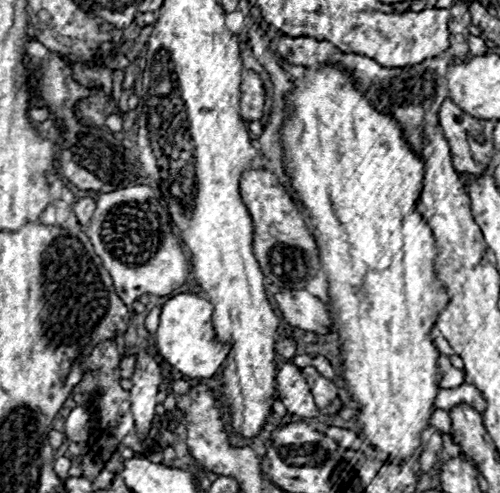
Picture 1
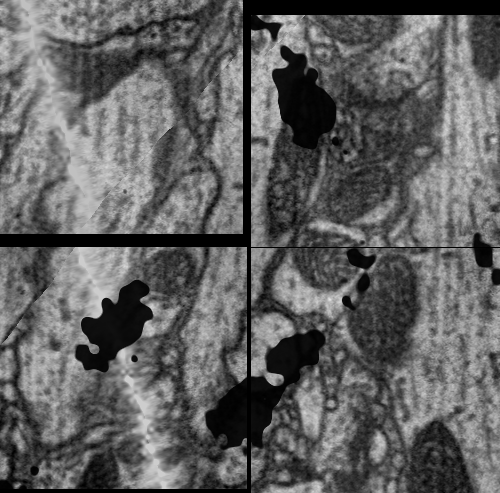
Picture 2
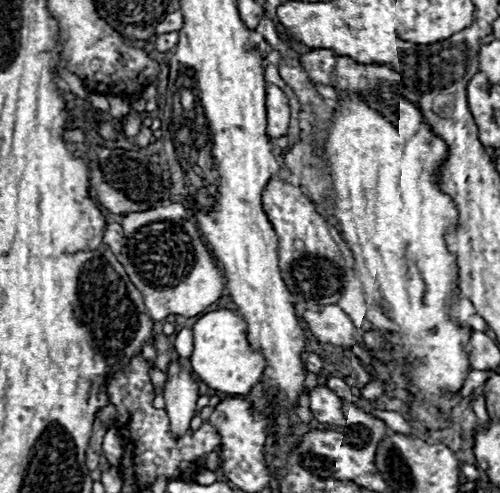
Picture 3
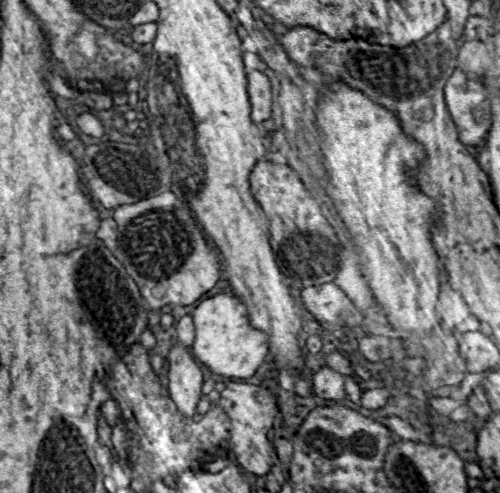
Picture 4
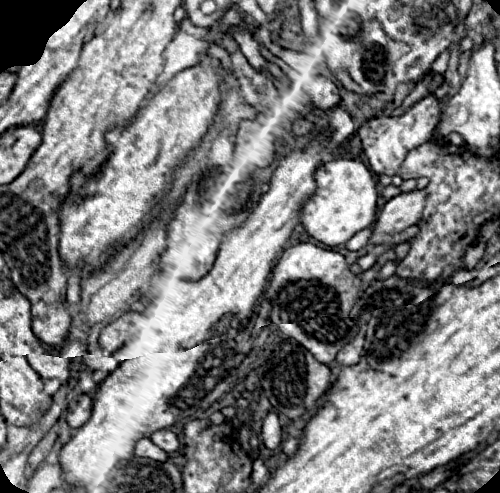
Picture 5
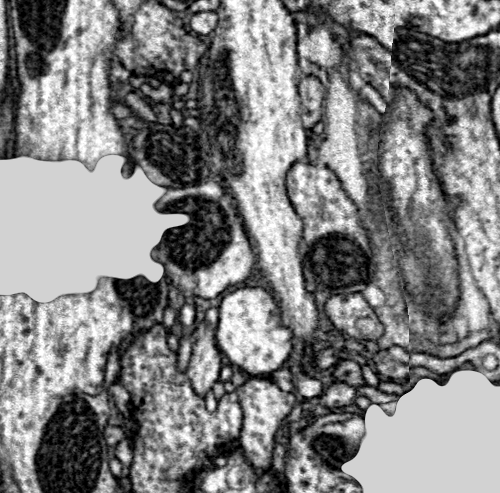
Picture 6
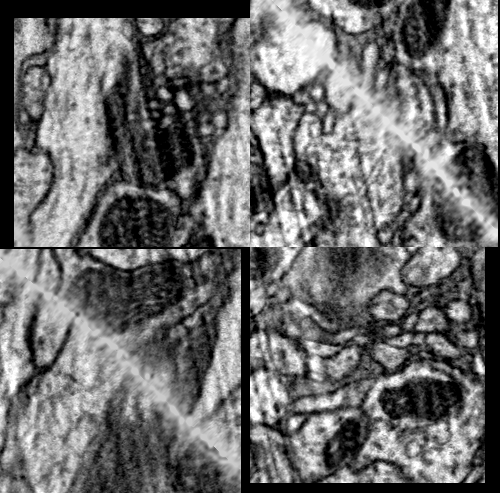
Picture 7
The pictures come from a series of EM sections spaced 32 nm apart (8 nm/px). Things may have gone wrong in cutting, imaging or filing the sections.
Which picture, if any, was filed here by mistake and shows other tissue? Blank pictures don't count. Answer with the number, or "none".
none

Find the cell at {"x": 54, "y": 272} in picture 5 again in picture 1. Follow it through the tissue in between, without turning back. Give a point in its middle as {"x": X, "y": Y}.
{"x": 472, "y": 325}

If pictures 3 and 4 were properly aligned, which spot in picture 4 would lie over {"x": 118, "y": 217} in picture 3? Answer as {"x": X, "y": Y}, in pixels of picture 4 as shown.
{"x": 109, "y": 212}

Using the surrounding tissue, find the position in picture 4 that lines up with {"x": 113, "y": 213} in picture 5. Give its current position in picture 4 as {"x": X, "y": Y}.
{"x": 358, "y": 158}

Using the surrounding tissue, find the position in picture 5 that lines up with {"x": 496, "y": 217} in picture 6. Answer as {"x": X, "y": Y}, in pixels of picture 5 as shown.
{"x": 97, "y": 98}

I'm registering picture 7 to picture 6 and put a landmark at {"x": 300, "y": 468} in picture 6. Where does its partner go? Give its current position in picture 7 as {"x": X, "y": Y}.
{"x": 468, "y": 419}

